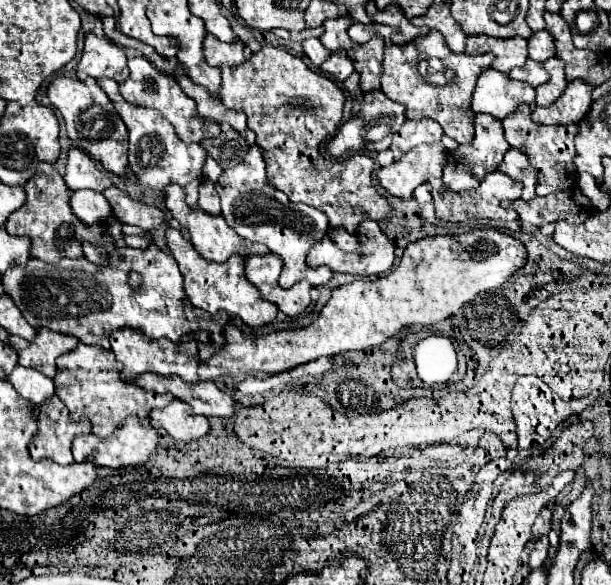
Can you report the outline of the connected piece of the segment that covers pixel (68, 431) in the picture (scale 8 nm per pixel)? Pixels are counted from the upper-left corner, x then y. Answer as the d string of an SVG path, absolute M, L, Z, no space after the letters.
M54 394L40 404L38 414L38 434L30 442L30 452L34 458L52 458L58 464L70 464L72 458L72 440L76 434L90 432L90 420L80 418L72 420L62 400Z

